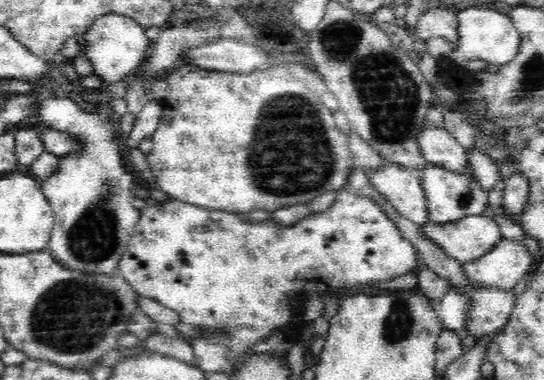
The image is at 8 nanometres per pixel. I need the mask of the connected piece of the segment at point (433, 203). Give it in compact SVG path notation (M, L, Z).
M431 165L424 172L422 181L423 188L425 188L425 198L427 198L429 219L437 225L455 223L455 221L469 217L469 215L481 215L489 201L488 194L482 190L480 184L471 174L452 173Z

